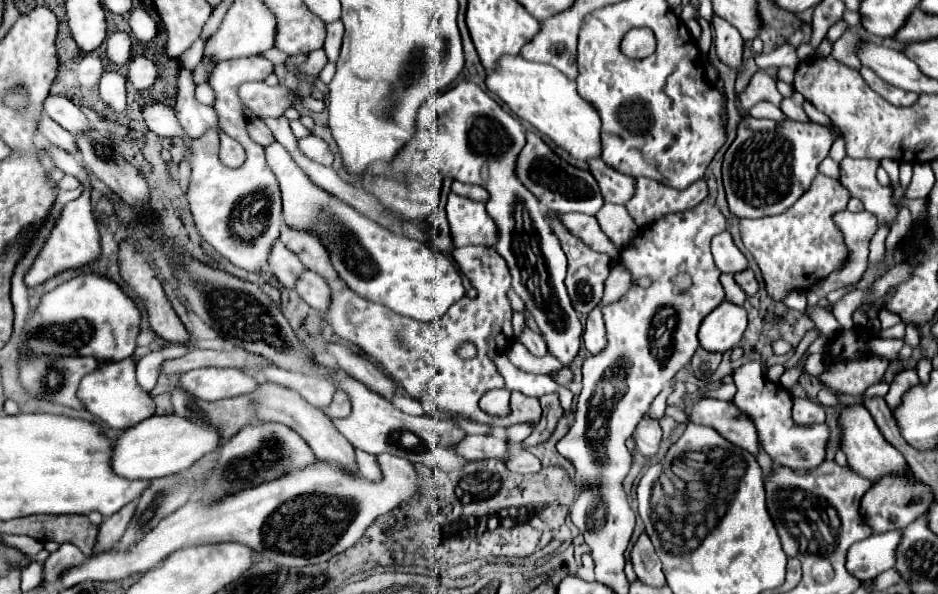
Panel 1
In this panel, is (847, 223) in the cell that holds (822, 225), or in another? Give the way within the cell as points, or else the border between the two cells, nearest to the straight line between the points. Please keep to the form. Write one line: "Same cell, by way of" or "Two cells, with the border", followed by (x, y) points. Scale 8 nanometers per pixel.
Two cells, with the border (817, 280), (824, 279), (825, 276), (836, 271), (845, 263), (847, 251), (843, 235), (836, 227), (832, 217), (837, 212), (846, 209)

